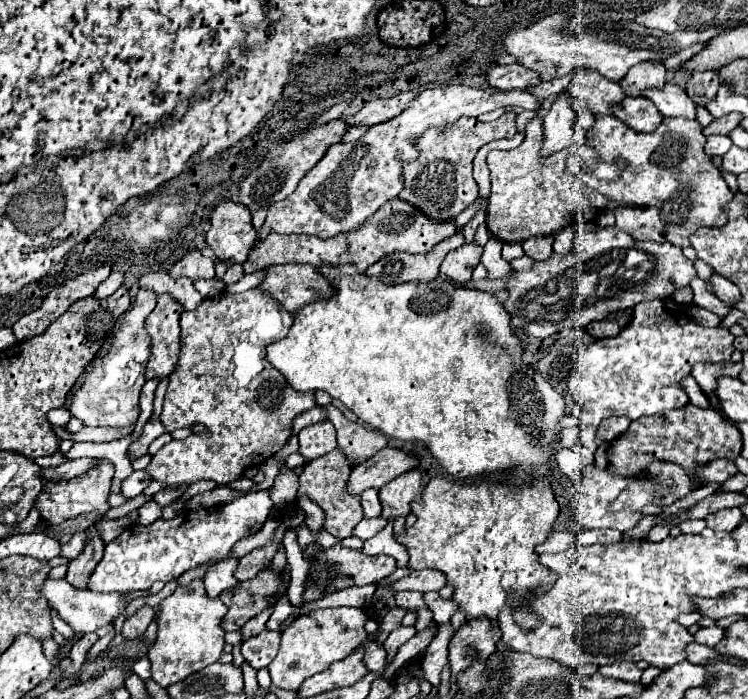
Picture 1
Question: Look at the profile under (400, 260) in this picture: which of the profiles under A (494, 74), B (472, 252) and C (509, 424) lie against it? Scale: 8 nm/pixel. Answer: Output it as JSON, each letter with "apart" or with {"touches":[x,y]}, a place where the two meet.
{"A":"apart","B":{"touches":[445,256]},"C":{"touches":[401,282]}}

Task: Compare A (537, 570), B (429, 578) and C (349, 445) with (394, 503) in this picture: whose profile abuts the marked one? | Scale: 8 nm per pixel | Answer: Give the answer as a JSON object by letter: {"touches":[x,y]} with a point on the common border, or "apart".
{"A":{"touches":[418,499]},"B":"apart","C":"apart"}

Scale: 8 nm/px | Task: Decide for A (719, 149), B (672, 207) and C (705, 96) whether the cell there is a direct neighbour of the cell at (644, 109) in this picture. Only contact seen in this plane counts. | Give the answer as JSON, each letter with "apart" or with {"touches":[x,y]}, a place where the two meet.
{"A":"apart","B":{"touches":[637,129]},"C":"apart"}

